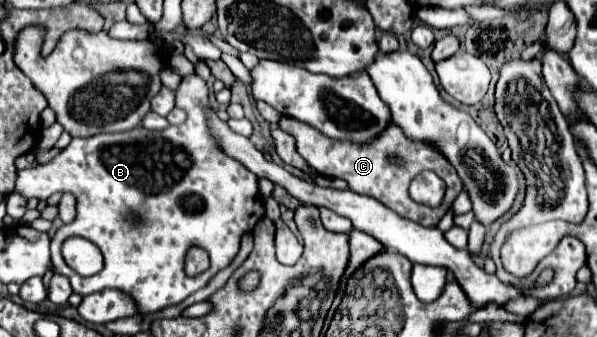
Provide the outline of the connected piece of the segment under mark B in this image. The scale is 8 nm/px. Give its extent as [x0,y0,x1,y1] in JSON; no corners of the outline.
[16,74,264,314]

